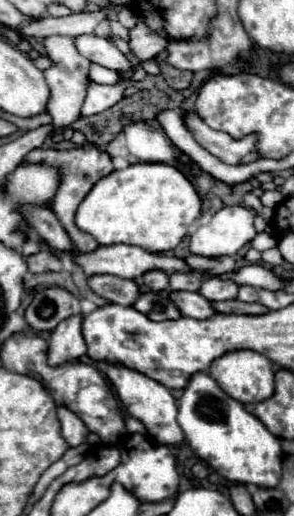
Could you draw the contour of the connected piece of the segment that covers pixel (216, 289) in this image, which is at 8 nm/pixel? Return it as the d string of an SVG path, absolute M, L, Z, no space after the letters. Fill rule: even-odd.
M217 277L205 279L199 293L209 299L209 301L227 301L227 299L235 299L237 297L239 287L233 285L233 281L221 281Z

